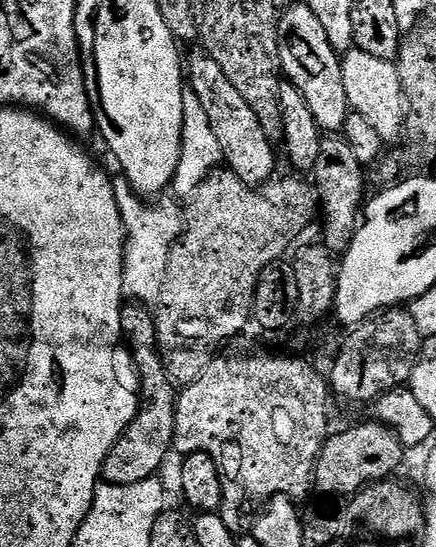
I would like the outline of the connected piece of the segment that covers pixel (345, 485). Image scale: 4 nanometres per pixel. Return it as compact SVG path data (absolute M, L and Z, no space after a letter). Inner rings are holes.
M377 421L358 423L335 435L333 432L318 454L314 466L313 490L319 491L322 497L354 495L367 483L379 483L381 479L391 478L395 474L394 470L402 463L402 454L404 448L396 432Z

